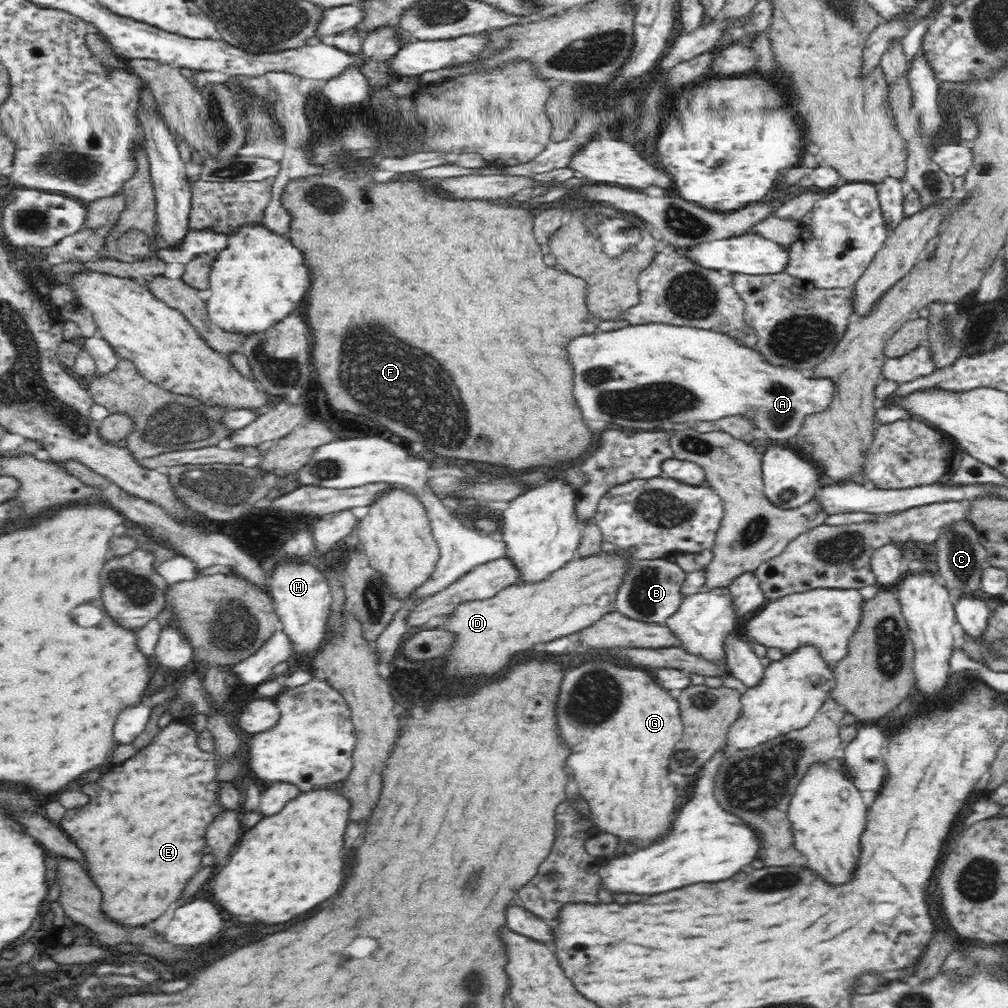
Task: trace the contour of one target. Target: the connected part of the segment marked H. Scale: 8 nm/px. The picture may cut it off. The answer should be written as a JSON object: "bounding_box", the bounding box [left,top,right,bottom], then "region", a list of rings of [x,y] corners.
{"bounding_box":[272,562,331,656],"region":[[[282,562],[274,570],[272,583],[273,606],[276,606],[275,614],[280,616],[280,625],[290,642],[293,653],[314,656],[318,652],[319,645],[326,636],[326,621],[331,615],[330,585],[326,582],[324,574],[316,570],[310,564],[296,564],[296,562]]]}

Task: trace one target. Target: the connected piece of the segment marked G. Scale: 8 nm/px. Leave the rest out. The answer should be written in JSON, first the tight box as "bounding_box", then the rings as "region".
{"bounding_box":[556,660,683,848],"region":[[[592,660],[592,662],[586,662],[586,664],[580,664],[578,668],[574,670],[568,670],[564,674],[564,680],[562,680],[562,688],[560,688],[560,694],[558,694],[558,708],[556,708],[556,716],[558,716],[558,732],[562,736],[562,740],[566,742],[566,746],[572,750],[572,756],[570,760],[566,760],[568,768],[572,768],[572,774],[574,774],[574,780],[580,788],[580,794],[584,796],[584,800],[588,800],[590,804],[589,812],[590,819],[594,820],[596,825],[602,833],[610,833],[618,840],[626,844],[632,844],[631,847],[642,848],[644,845],[653,845],[658,841],[658,836],[662,836],[662,832],[666,832],[666,828],[670,828],[670,824],[674,822],[674,816],[676,816],[676,808],[678,808],[678,802],[680,802],[680,792],[676,788],[674,782],[668,780],[668,764],[670,764],[670,758],[676,752],[676,745],[682,740],[683,722],[681,721],[681,713],[679,712],[679,704],[676,699],[672,699],[666,690],[662,686],[658,686],[650,676],[648,672],[640,670],[640,668],[624,668],[624,666],[616,666],[616,664],[610,664],[608,660]]]}

